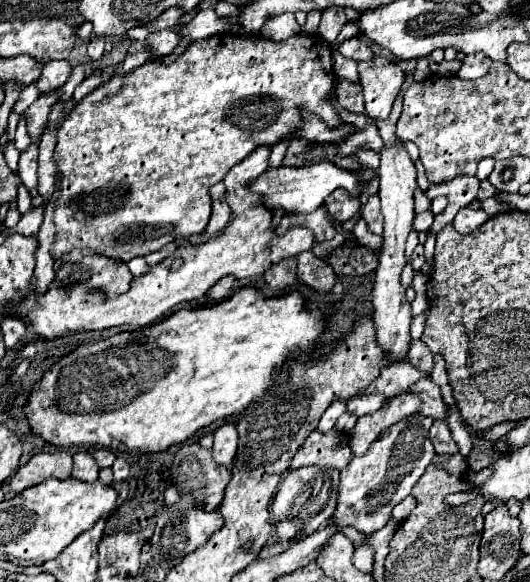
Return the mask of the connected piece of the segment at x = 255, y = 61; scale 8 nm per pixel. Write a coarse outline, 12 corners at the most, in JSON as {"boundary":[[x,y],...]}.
{"boundary":[[319,36],[197,40],[65,114],[53,260],[201,234],[309,110]]}

